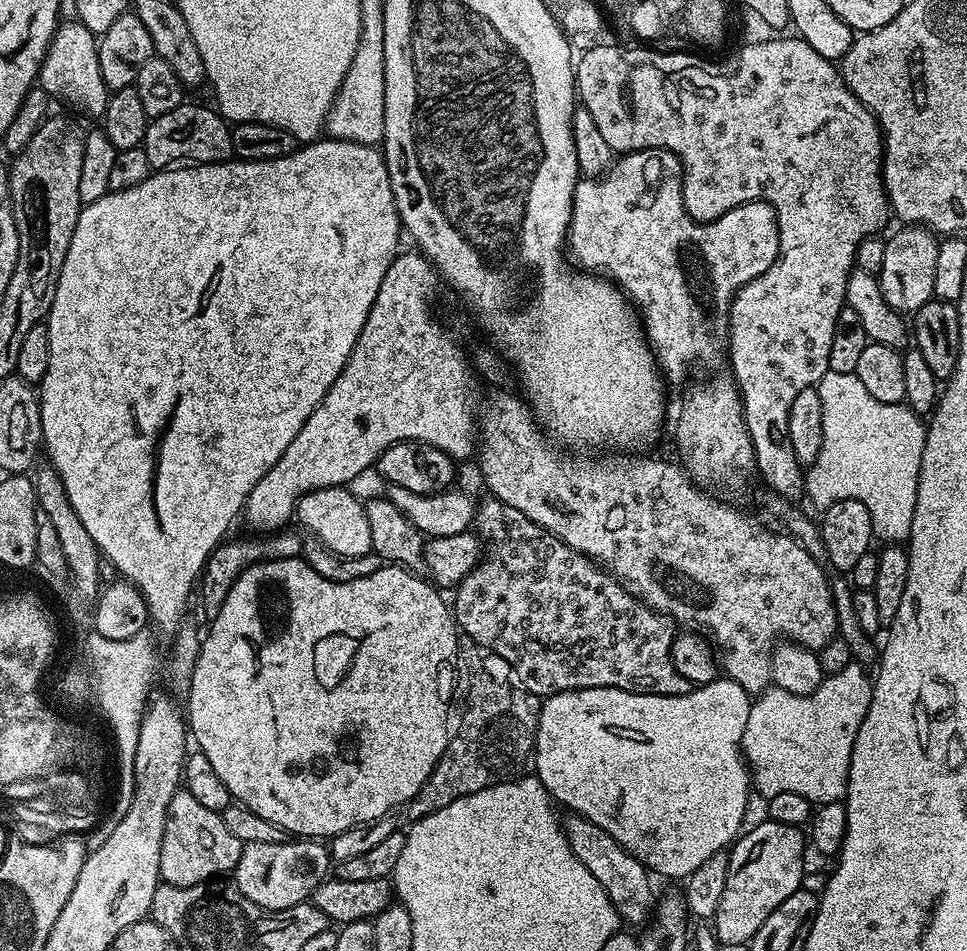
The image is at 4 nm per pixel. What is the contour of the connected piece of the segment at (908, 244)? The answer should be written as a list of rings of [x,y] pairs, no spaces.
[[[900,226],[885,243],[885,258],[878,275],[882,298],[886,298],[896,312],[915,314],[924,303],[933,299],[934,265],[937,263],[937,233],[927,226]]]

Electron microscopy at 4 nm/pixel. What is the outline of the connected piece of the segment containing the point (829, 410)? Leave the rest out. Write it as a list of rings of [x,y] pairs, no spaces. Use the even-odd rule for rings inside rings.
[[[855,372],[825,374],[815,387],[822,398],[822,450],[818,458],[806,468],[806,496],[820,510],[839,500],[857,500],[870,510],[872,531],[877,541],[904,542],[910,534],[914,518],[914,502],[918,498],[918,478],[922,466],[922,450],[926,442],[926,424],[907,403],[878,402],[862,386]]]

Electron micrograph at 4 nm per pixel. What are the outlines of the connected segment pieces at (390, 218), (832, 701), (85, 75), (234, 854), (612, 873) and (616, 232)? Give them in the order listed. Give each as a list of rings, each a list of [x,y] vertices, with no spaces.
[[[317,138],[317,139],[315,139],[315,140],[313,140],[313,141],[311,141],[311,142],[308,142],[308,143],[305,143],[305,144],[304,144],[304,145],[303,145],[303,146],[300,146],[300,147],[297,147],[297,149],[296,149],[296,151],[294,151],[294,152],[291,152],[291,153],[290,153],[290,154],[286,154],[286,155],[285,155],[285,156],[283,156],[283,157],[282,157],[282,158],[274,158],[274,159],[273,159],[273,160],[241,160],[241,159],[239,159],[239,158],[229,158],[229,159],[226,159],[226,160],[221,160],[221,161],[219,161],[219,162],[217,162],[217,163],[214,163],[214,164],[195,164],[195,163],[193,163],[193,164],[192,164],[192,165],[191,165],[191,169],[192,169],[192,172],[176,172],[176,171],[180,171],[180,170],[156,170],[156,171],[153,171],[153,172],[152,172],[152,173],[151,173],[151,174],[149,174],[149,176],[148,176],[148,177],[146,177],[146,179],[145,179],[145,180],[144,180],[144,181],[143,181],[143,183],[141,183],[141,184],[139,184],[139,185],[138,185],[138,186],[130,186],[130,187],[129,187],[129,188],[127,188],[127,189],[126,189],[126,190],[122,190],[122,191],[121,191],[121,192],[120,192],[120,193],[119,193],[119,192],[108,192],[108,193],[107,193],[107,195],[105,195],[105,196],[103,196],[103,197],[102,197],[102,198],[98,198],[98,202],[90,202],[90,203],[89,203],[89,204],[86,204],[86,205],[83,205],[83,207],[81,207],[81,210],[80,210],[80,217],[79,217],[79,218],[78,218],[78,222],[77,222],[77,223],[76,223],[76,225],[75,225],[75,226],[74,226],[74,234],[73,234],[73,235],[72,235],[72,237],[71,237],[71,238],[70,238],[70,250],[66,250],[66,262],[62,262],[62,270],[61,270],[61,271],[60,271],[60,273],[59,273],[59,274],[58,274],[58,286],[57,286],[57,287],[56,287],[56,289],[55,289],[55,290],[54,290],[54,302],[53,302],[53,303],[52,303],[52,305],[51,305],[51,306],[50,306],[50,310],[49,310],[49,311],[48,311],[48,315],[47,315],[47,317],[46,317],[46,323],[47,323],[47,326],[48,326],[48,333],[49,333],[49,334],[50,334],[50,362],[49,362],[49,363],[48,363],[48,365],[47,365],[47,366],[46,366],[46,374],[45,374],[45,375],[44,375],[44,377],[43,377],[43,378],[41,378],[41,380],[40,380],[40,382],[39,382],[39,385],[38,385],[38,399],[39,399],[39,402],[40,402],[40,435],[41,435],[41,437],[42,437],[42,448],[43,448],[43,451],[45,451],[45,450],[46,450],[46,451],[48,451],[48,456],[49,456],[49,458],[50,458],[50,459],[52,459],[52,460],[49,460],[49,461],[50,461],[50,464],[51,464],[51,467],[53,467],[53,468],[55,468],[55,470],[56,470],[56,473],[58,473],[58,475],[59,475],[59,476],[60,476],[60,481],[61,481],[61,482],[62,482],[62,486],[63,486],[63,487],[64,487],[64,489],[65,489],[65,490],[66,490],[66,498],[70,498],[70,506],[74,506],[74,514],[78,514],[78,518],[79,518],[79,520],[80,520],[80,521],[81,521],[81,522],[82,522],[82,526],[86,526],[86,534],[90,534],[90,538],[94,538],[94,542],[95,542],[95,543],[96,543],[96,546],[97,546],[97,548],[99,548],[99,550],[100,550],[100,555],[101,555],[101,557],[103,557],[103,559],[104,559],[104,560],[105,560],[105,561],[107,561],[107,563],[108,563],[108,560],[109,560],[109,562],[110,562],[110,563],[112,563],[112,564],[113,564],[113,566],[114,566],[114,567],[116,567],[116,568],[117,568],[117,570],[118,570],[118,571],[120,571],[120,573],[119,573],[119,575],[120,575],[120,576],[121,576],[121,577],[123,577],[123,579],[125,579],[125,580],[127,580],[127,581],[128,581],[128,583],[130,583],[130,584],[133,584],[133,586],[134,586],[134,587],[136,587],[136,588],[137,588],[137,590],[138,590],[138,591],[140,591],[140,593],[141,593],[141,594],[143,594],[143,596],[144,596],[144,601],[145,601],[145,602],[146,602],[146,606],[147,606],[147,607],[148,607],[148,615],[149,615],[149,617],[150,617],[150,620],[151,620],[151,623],[152,623],[152,624],[153,624],[153,625],[155,625],[155,624],[176,624],[176,623],[177,623],[177,624],[176,624],[176,625],[179,625],[179,624],[180,624],[180,623],[181,623],[181,621],[180,621],[180,622],[179,622],[179,620],[180,620],[180,619],[182,619],[182,618],[183,618],[183,616],[184,616],[184,607],[186,607],[186,606],[187,606],[187,604],[188,604],[188,595],[190,595],[190,594],[191,594],[191,592],[192,592],[192,595],[193,595],[193,592],[194,592],[194,585],[195,585],[195,584],[196,584],[196,583],[197,583],[197,580],[198,580],[198,577],[199,577],[199,575],[200,575],[200,573],[201,573],[201,572],[203,572],[203,571],[204,571],[204,564],[205,564],[205,562],[207,562],[207,561],[208,561],[208,555],[209,555],[209,554],[210,554],[210,553],[211,553],[211,552],[213,552],[213,550],[214,550],[214,549],[215,549],[215,548],[217,548],[217,546],[218,546],[218,545],[219,545],[219,544],[220,544],[220,543],[221,543],[221,542],[222,542],[222,541],[223,541],[223,540],[224,540],[224,539],[225,539],[225,537],[227,537],[227,536],[228,536],[228,535],[229,535],[229,533],[228,533],[228,534],[227,534],[227,532],[228,532],[228,527],[230,527],[230,526],[231,526],[231,524],[232,524],[232,523],[234,523],[234,522],[235,522],[235,520],[238,520],[238,517],[239,517],[239,516],[240,516],[240,515],[241,515],[241,513],[243,513],[243,510],[244,510],[244,503],[245,503],[245,502],[246,502],[246,498],[247,498],[247,497],[248,497],[248,495],[249,495],[249,494],[250,494],[250,490],[254,490],[254,486],[258,486],[258,478],[262,478],[262,474],[266,474],[266,470],[270,470],[270,466],[274,466],[274,462],[278,462],[278,458],[282,458],[282,454],[286,454],[286,446],[290,446],[290,442],[294,442],[294,438],[295,438],[295,437],[296,437],[296,434],[297,434],[297,432],[298,432],[298,430],[300,430],[300,429],[301,429],[301,428],[302,428],[302,426],[306,426],[306,418],[310,418],[310,414],[314,414],[314,410],[315,410],[315,409],[316,409],[316,408],[317,408],[317,407],[318,407],[318,405],[320,405],[320,403],[321,403],[321,402],[322,402],[322,398],[326,398],[326,394],[327,394],[327,393],[328,393],[328,391],[329,391],[329,390],[330,390],[330,386],[334,386],[334,378],[335,378],[335,377],[336,377],[336,374],[337,374],[337,373],[338,373],[338,372],[341,372],[341,371],[342,371],[342,370],[343,370],[343,369],[344,369],[344,367],[345,367],[345,366],[346,366],[346,362],[347,362],[347,361],[348,361],[348,358],[349,358],[349,356],[350,356],[350,354],[351,354],[351,353],[352,353],[352,351],[353,351],[353,350],[354,350],[354,342],[358,342],[358,334],[362,334],[362,326],[366,326],[366,318],[367,318],[367,317],[368,317],[368,315],[369,315],[369,314],[370,314],[370,306],[374,306],[374,298],[378,298],[378,286],[382,286],[382,278],[386,278],[386,268],[388,268],[388,267],[389,267],[389,266],[391,266],[391,265],[392,265],[392,263],[393,263],[393,262],[395,262],[395,261],[396,261],[396,258],[397,258],[397,255],[398,255],[398,253],[399,253],[399,252],[400,252],[400,251],[401,251],[401,248],[402,248],[402,245],[400,245],[400,232],[401,232],[401,236],[402,236],[402,225],[401,225],[401,222],[400,222],[400,215],[399,215],[399,214],[398,214],[398,210],[397,210],[397,209],[396,209],[396,205],[395,205],[395,204],[394,204],[394,190],[393,190],[393,189],[392,189],[392,187],[391,187],[391,186],[390,186],[390,174],[389,174],[389,173],[388,173],[388,167],[387,167],[387,166],[386,166],[386,162],[385,162],[385,161],[384,161],[384,153],[383,153],[383,151],[381,151],[381,149],[380,149],[380,148],[379,148],[379,147],[376,147],[376,146],[373,146],[373,145],[371,145],[371,144],[359,144],[359,143],[358,143],[358,142],[350,142],[350,141],[349,141],[349,140],[333,140],[333,139],[331,139],[331,138]]]
[[[853,662],[823,677],[819,687],[808,695],[794,695],[775,686],[766,688],[753,701],[746,718],[741,752],[749,766],[753,787],[768,799],[780,793],[802,794],[813,804],[835,803],[847,793],[849,758],[853,742],[872,701],[872,685],[865,670]]]
[[[80,21],[61,23],[44,55],[38,77],[39,87],[44,88],[51,99],[58,98],[84,114],[103,117],[110,89],[105,85],[101,67],[98,66],[98,48],[95,33],[86,30]]]
[[[177,790],[168,807],[168,821],[162,834],[161,881],[185,888],[211,881],[211,876],[219,872],[231,873],[240,857],[241,847],[240,840],[226,830],[221,813],[206,810],[206,806],[187,790]]]
[[[572,814],[567,818],[569,820],[565,819],[562,827],[572,853],[584,863],[590,874],[594,874],[594,878],[598,878],[602,890],[606,890],[621,921],[625,925],[640,923],[643,925],[654,911],[654,895],[652,896],[652,884],[648,881],[650,879],[648,869],[621,844],[614,842],[614,838],[606,834],[606,830],[594,826],[594,822],[590,822],[585,816]]]
[[[643,148],[641,152],[621,155],[603,175],[576,181],[576,189],[572,195],[572,216],[568,219],[566,244],[570,249],[571,259],[573,261],[576,259],[581,269],[613,281],[616,287],[628,297],[642,321],[648,343],[652,345],[652,350],[656,353],[656,363],[665,381],[672,385],[682,383],[691,368],[716,368],[723,360],[725,363],[728,350],[728,315],[732,299],[735,298],[738,289],[749,284],[754,278],[766,274],[766,270],[774,266],[780,253],[780,231],[776,221],[776,211],[765,200],[752,200],[748,204],[740,204],[713,220],[696,220],[688,213],[684,205],[684,174],[680,159],[668,148]]]

